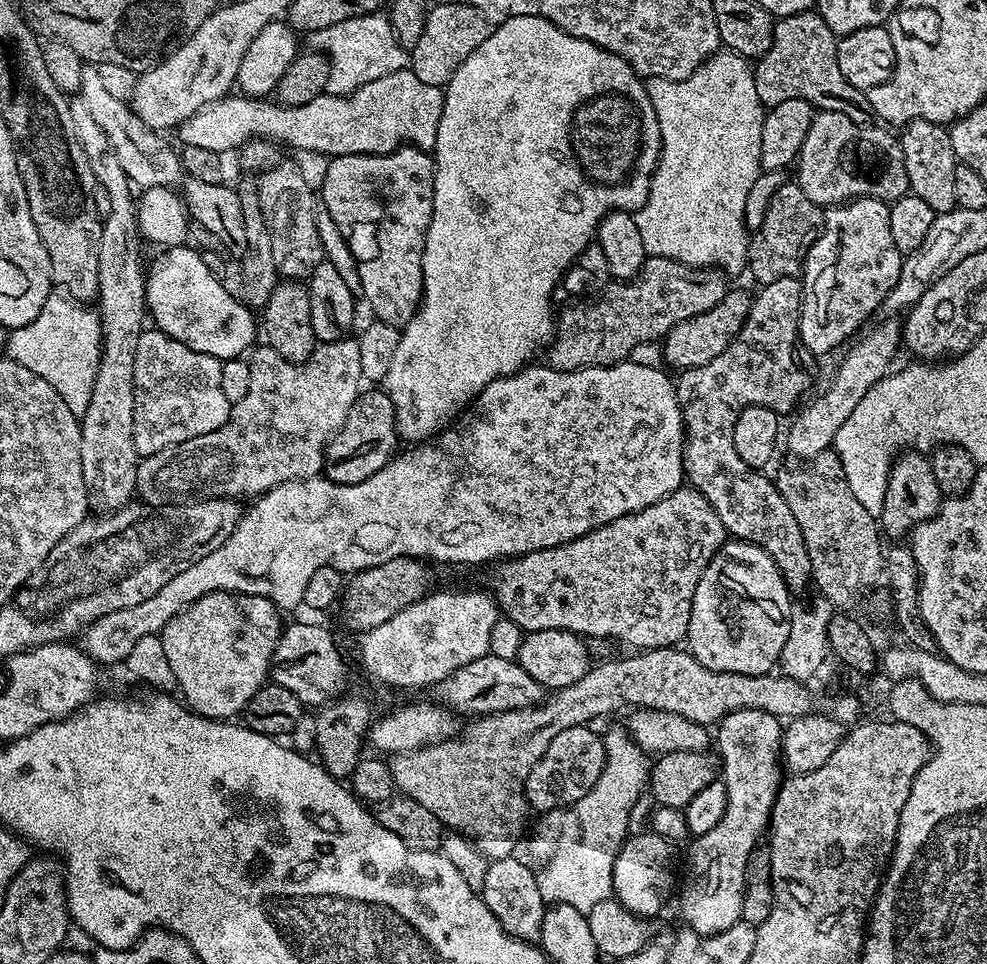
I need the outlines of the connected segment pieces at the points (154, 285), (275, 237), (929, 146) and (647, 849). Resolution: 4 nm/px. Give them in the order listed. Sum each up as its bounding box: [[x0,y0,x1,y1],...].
[[144,246,258,362],[254,159,326,281],[898,120,957,214],[612,830,674,918]]

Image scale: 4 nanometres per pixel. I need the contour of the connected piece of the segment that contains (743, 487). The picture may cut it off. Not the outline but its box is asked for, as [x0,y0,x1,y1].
[675,276,812,594]

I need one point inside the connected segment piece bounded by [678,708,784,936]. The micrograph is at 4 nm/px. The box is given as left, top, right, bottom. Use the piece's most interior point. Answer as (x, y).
(711, 891)

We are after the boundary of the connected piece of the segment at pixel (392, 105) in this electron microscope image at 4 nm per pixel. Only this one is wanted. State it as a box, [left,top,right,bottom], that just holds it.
[179,68,443,158]

